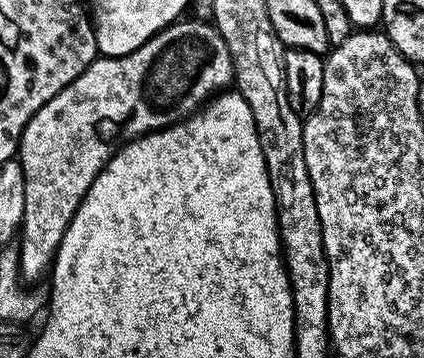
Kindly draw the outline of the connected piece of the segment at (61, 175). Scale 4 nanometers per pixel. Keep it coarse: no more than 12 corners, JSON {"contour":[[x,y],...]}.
{"contour":[[180,19],[96,56],[29,119],[19,275],[48,276],[120,147],[234,82]]}

